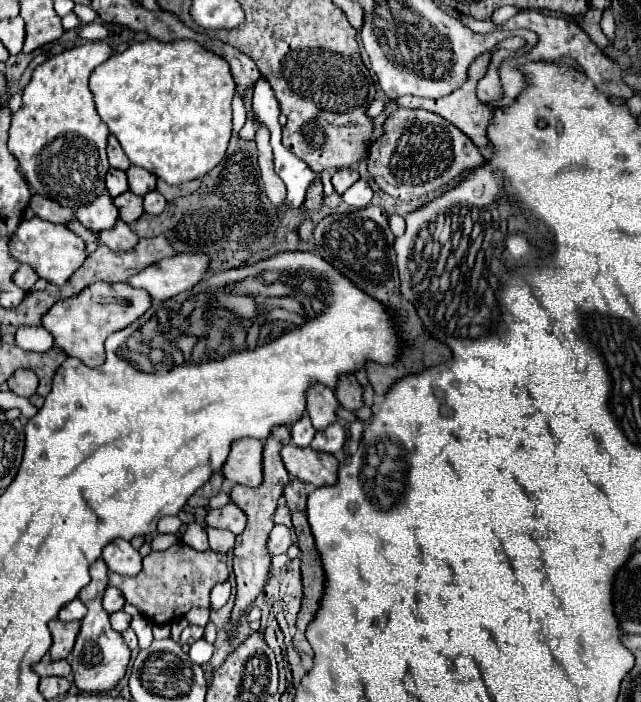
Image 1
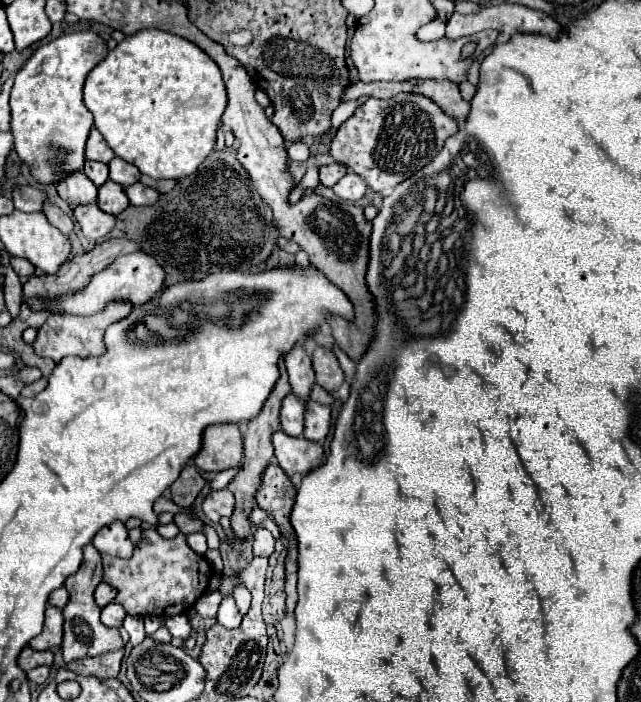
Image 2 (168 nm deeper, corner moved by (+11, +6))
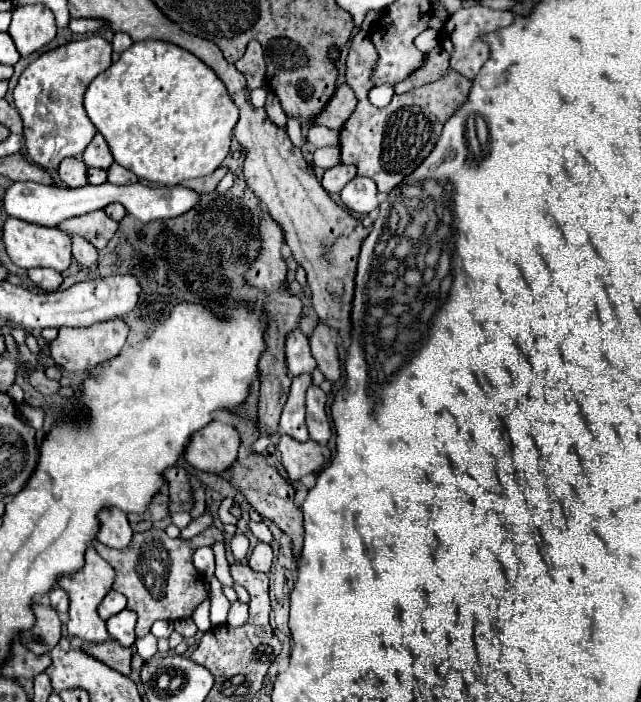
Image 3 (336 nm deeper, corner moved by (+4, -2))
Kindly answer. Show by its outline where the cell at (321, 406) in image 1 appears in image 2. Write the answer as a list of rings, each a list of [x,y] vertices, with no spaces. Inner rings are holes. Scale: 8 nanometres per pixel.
[[[297,344],[289,356],[285,358],[285,366],[287,366],[287,374],[289,374],[289,382],[293,388],[293,394],[307,402],[311,388],[315,384],[315,372],[311,366],[311,358],[307,356],[307,352],[303,350],[301,344]]]

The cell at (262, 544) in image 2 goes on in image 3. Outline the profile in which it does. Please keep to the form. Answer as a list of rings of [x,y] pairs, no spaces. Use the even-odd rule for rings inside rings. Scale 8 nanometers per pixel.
[[[258,542],[256,548],[248,556],[248,566],[252,566],[252,570],[256,570],[256,572],[270,572],[270,564],[272,564],[270,544]]]

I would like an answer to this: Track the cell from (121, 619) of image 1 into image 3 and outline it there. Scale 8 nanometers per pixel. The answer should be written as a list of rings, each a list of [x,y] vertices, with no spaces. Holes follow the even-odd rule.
[[[122,610],[116,616],[106,620],[106,628],[112,640],[120,642],[122,646],[132,646],[136,636],[134,636],[134,624],[136,624],[136,614],[130,610]]]

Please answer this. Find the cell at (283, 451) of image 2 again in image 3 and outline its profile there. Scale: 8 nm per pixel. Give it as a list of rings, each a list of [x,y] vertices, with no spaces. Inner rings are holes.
[[[288,434],[278,440],[278,450],[282,454],[282,466],[290,480],[300,480],[304,474],[322,470],[330,460],[330,448],[318,442],[296,442]]]

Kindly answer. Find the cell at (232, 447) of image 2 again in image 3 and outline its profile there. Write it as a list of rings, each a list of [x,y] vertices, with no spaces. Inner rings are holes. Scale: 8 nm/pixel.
[[[214,420],[202,430],[196,430],[184,450],[184,458],[192,468],[200,472],[222,474],[230,468],[232,462],[236,462],[238,446],[240,436],[236,428]]]

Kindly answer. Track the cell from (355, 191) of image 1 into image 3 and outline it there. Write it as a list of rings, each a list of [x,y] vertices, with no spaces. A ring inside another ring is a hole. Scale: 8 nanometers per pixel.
[[[356,176],[342,188],[340,198],[348,210],[358,212],[358,214],[370,214],[378,208],[376,194],[378,194],[378,190],[376,190],[376,184],[372,182],[372,178]]]

